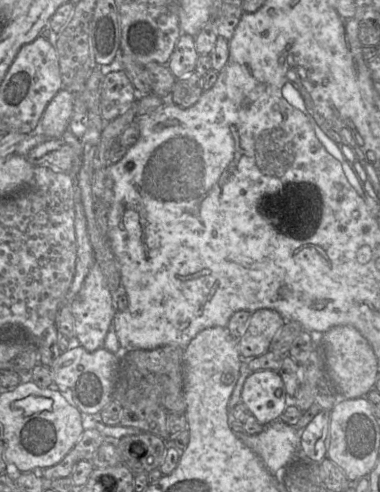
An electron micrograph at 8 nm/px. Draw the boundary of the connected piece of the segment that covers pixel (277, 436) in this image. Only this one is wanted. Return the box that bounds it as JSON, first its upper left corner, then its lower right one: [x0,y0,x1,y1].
[233,419,300,475]

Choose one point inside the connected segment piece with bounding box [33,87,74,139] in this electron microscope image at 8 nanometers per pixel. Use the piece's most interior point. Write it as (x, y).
(54, 122)

